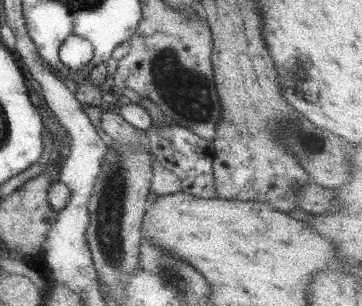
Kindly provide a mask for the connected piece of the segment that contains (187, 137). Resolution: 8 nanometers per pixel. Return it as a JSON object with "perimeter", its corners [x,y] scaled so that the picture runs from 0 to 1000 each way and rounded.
{"perimeter":[[[459,402],[448,418],[412,418],[403,441],[414,458],[414,497],[450,549],[483,565],[500,592],[500,627],[558,650],[594,647],[594,592],[588,582],[588,467],[555,451],[536,431],[500,412]]]}

